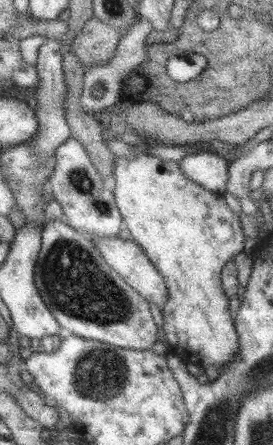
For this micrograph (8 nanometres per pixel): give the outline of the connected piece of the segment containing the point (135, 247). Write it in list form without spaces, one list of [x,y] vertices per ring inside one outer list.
[[[94,237],[94,243],[106,261],[115,267],[120,275],[140,292],[140,295],[163,311],[171,298],[171,289],[168,287],[167,279],[148,258],[139,243],[131,238],[118,237],[99,237],[99,239]]]

